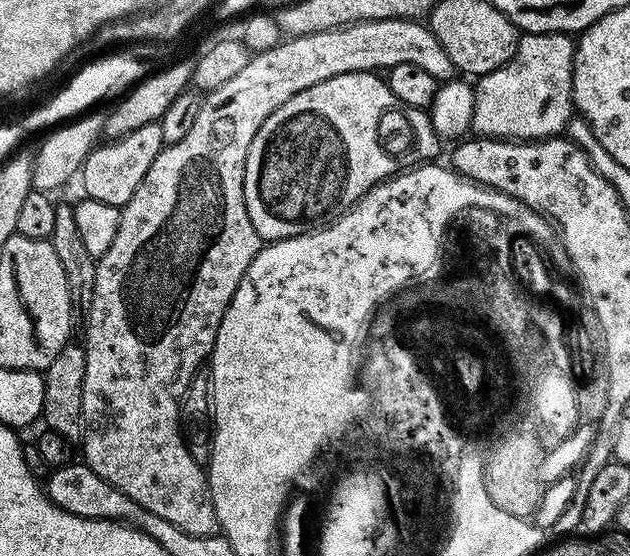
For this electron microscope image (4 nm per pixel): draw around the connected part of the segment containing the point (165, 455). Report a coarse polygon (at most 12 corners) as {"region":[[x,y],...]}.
{"region":[[429,25],[251,53],[121,207],[88,303],[81,457],[208,536],[182,400],[264,240],[248,148],[352,72],[456,71]]}

